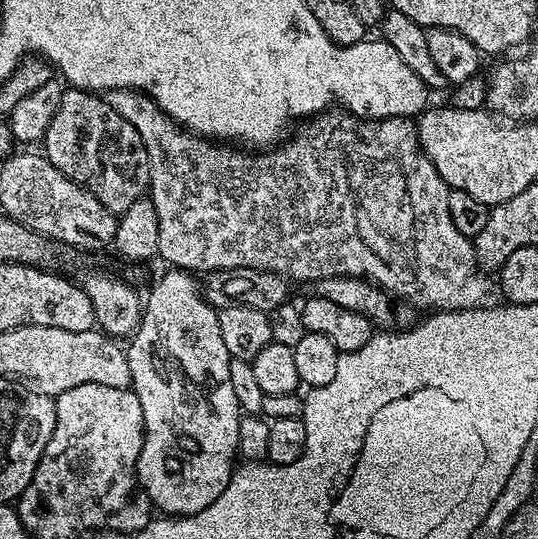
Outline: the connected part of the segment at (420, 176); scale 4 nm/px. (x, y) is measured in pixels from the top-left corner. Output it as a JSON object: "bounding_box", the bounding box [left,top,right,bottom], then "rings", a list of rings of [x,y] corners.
{"bounding_box":[103,90,489,312],"rings":[[[107,90],[103,97],[112,110],[119,112],[127,124],[139,132],[143,140],[143,148],[147,148],[149,161],[148,193],[155,204],[155,212],[159,218],[158,255],[169,261],[170,267],[186,272],[208,272],[210,270],[230,270],[231,268],[259,268],[267,272],[284,274],[290,279],[302,278],[305,282],[315,284],[323,278],[364,278],[366,282],[385,291],[394,299],[402,298],[413,306],[425,310],[421,312],[440,312],[442,310],[475,310],[489,294],[489,282],[484,273],[479,272],[477,254],[473,251],[470,238],[463,236],[459,228],[451,220],[451,212],[447,212],[447,196],[450,188],[435,172],[429,157],[421,151],[417,142],[417,131],[414,123],[407,118],[357,118],[341,108],[330,108],[320,114],[314,114],[302,121],[293,139],[290,137],[284,144],[270,149],[262,158],[252,158],[252,153],[229,144],[218,144],[216,141],[190,134],[178,122],[172,122],[145,94],[140,90]]]}

